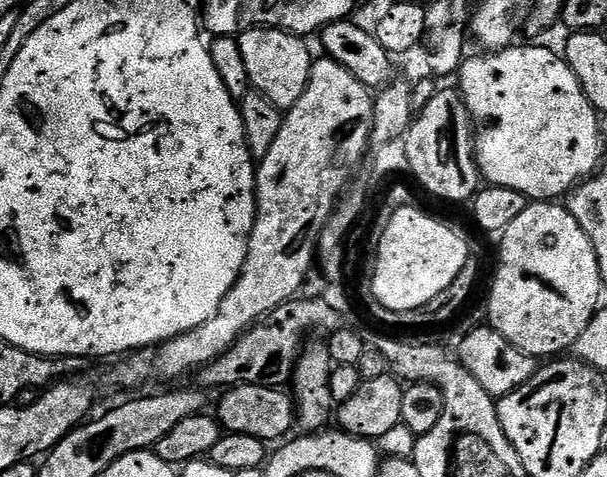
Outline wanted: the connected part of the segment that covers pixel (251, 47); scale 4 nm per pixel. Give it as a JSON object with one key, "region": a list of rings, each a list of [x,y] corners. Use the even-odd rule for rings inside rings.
{"region":[[[255,27],[252,31],[243,31],[238,44],[240,53],[244,53],[244,66],[248,69],[251,88],[268,97],[268,101],[277,107],[294,107],[310,83],[312,58],[306,43],[305,38],[276,27]]]}

